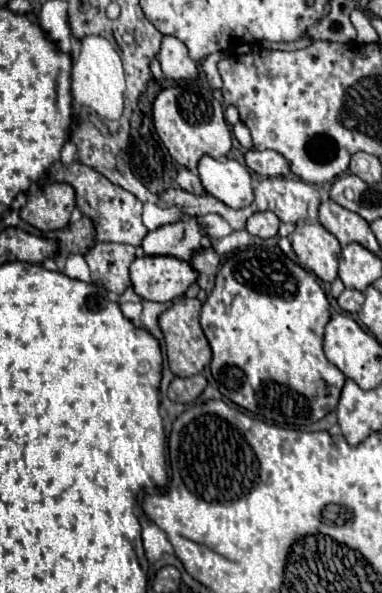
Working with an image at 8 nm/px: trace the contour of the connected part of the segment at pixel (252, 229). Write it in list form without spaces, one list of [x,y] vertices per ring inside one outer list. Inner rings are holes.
[[[264,210],[264,212],[256,212],[248,218],[246,222],[246,230],[258,238],[272,238],[278,234],[278,226],[280,220],[272,210]]]

